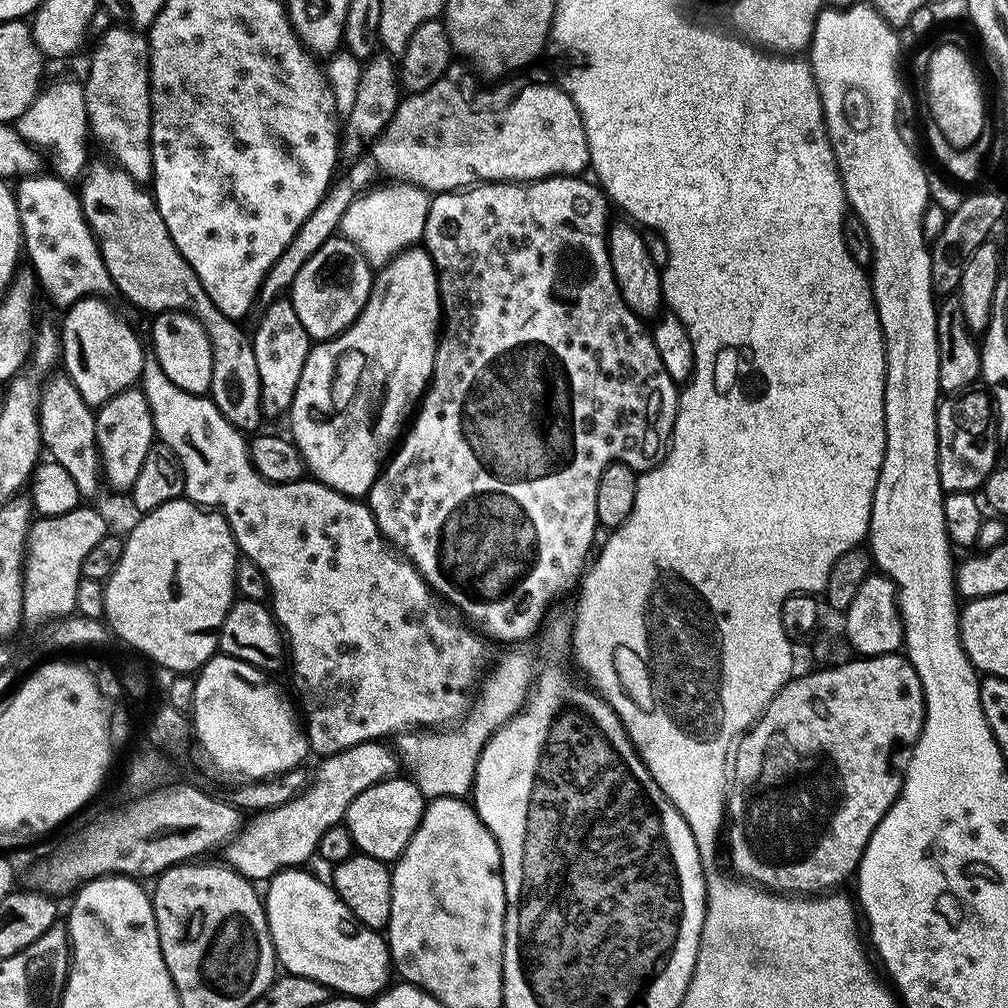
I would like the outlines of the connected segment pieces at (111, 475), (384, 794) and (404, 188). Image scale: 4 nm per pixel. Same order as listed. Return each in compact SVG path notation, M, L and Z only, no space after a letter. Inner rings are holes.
M135 387L129 392L118 394L118 398L114 398L99 409L96 424L96 446L100 452L100 464L107 487L117 488L124 494L131 493L134 482L138 482L138 474L142 474L146 454L150 454L158 440L150 414L150 404L146 402L143 391Z
M415 779L384 780L378 786L370 786L366 794L358 794L348 811L347 825L356 843L359 855L378 858L383 864L395 865L410 846L418 826L424 820L426 798Z
M392 182L389 183L387 186L388 188L380 188L381 186L373 187L371 190L364 193L363 196L360 197L360 199L353 202L353 204L350 205L350 207L346 210L346 214L344 215L344 223L342 225L342 236L343 239L348 240L355 246L356 249L358 249L365 258L368 260L368 265L372 267L374 270L379 270L381 268L384 268L385 266L390 263L393 258L400 255L401 252L403 252L404 248L403 245L400 245L400 243L403 242L404 236L402 233L400 233L400 204L404 204L404 220L406 223L409 224L410 227L419 229L421 225L423 225L425 219L426 219L426 205L429 203L430 196L429 193L426 193L422 191L420 188L416 188L413 184L401 184L399 182Z

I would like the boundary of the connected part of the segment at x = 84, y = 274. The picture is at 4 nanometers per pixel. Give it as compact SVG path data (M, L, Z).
M47 174L21 179L16 186L20 226L24 234L24 250L32 262L37 281L47 296L61 310L67 310L87 298L106 298L115 284L106 269L100 246L85 220L79 193L67 182Z

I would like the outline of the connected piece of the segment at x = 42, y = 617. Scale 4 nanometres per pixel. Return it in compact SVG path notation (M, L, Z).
M81 506L70 514L58 518L40 518L35 521L28 535L28 555L24 557L24 623L30 629L43 629L58 620L66 620L76 612L78 586L85 579L84 563L88 555L108 536L108 520L100 512Z

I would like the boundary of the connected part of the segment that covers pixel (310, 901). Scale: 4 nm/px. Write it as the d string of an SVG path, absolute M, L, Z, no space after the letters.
M308 870L280 872L267 885L268 925L272 931L279 967L289 976L310 978L344 998L368 1002L387 992L394 980L394 965L385 937L357 922L331 883L324 881L323 884L318 877L304 871Z

